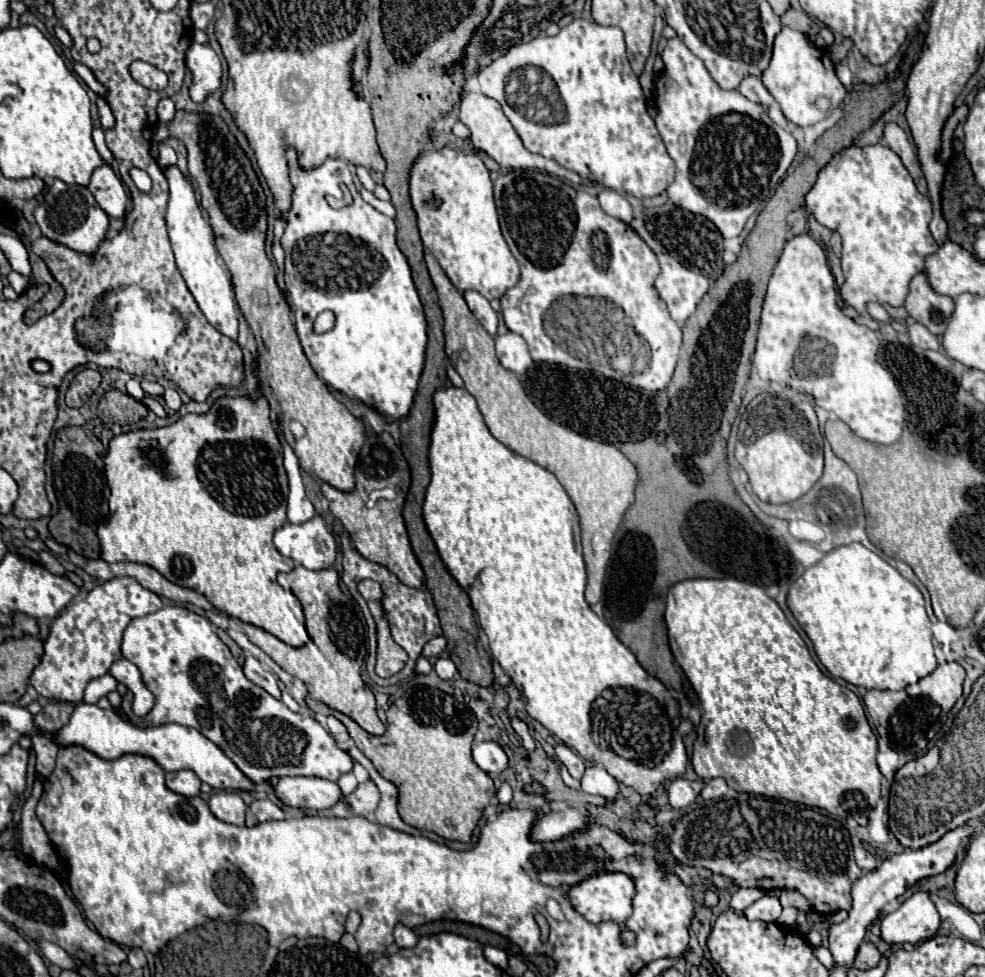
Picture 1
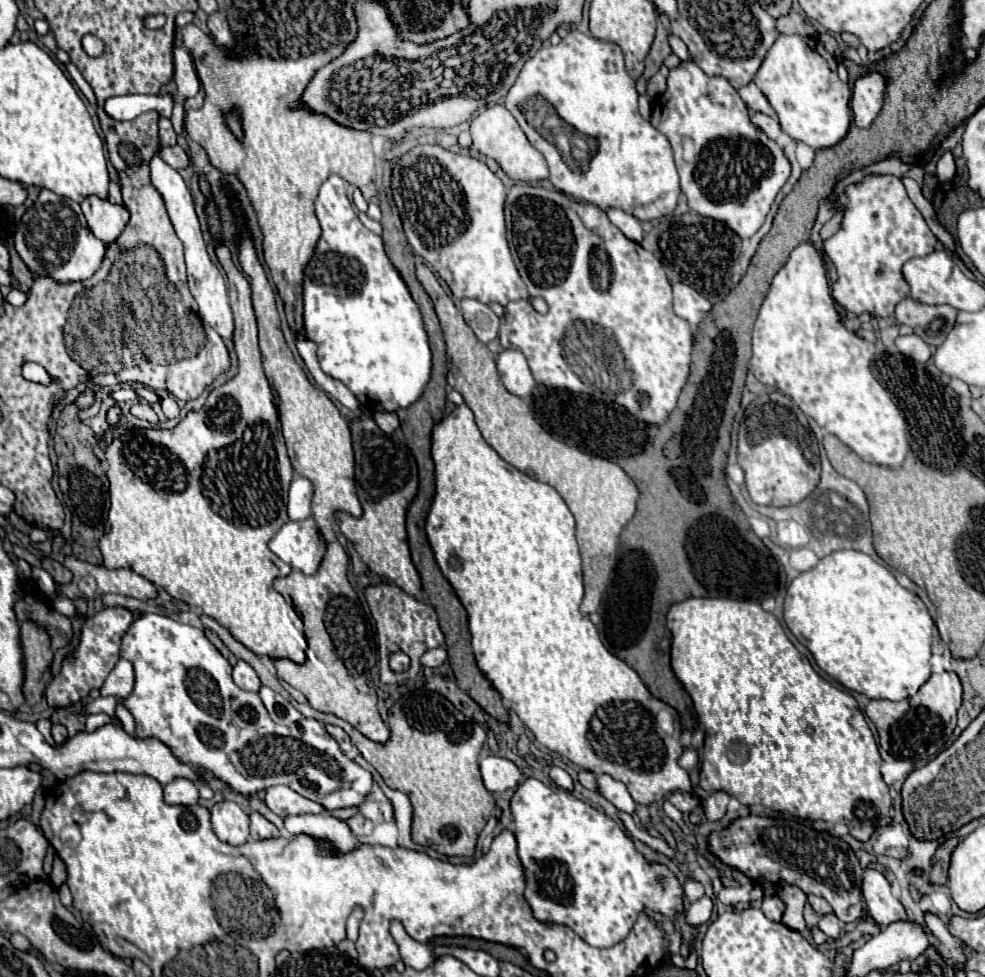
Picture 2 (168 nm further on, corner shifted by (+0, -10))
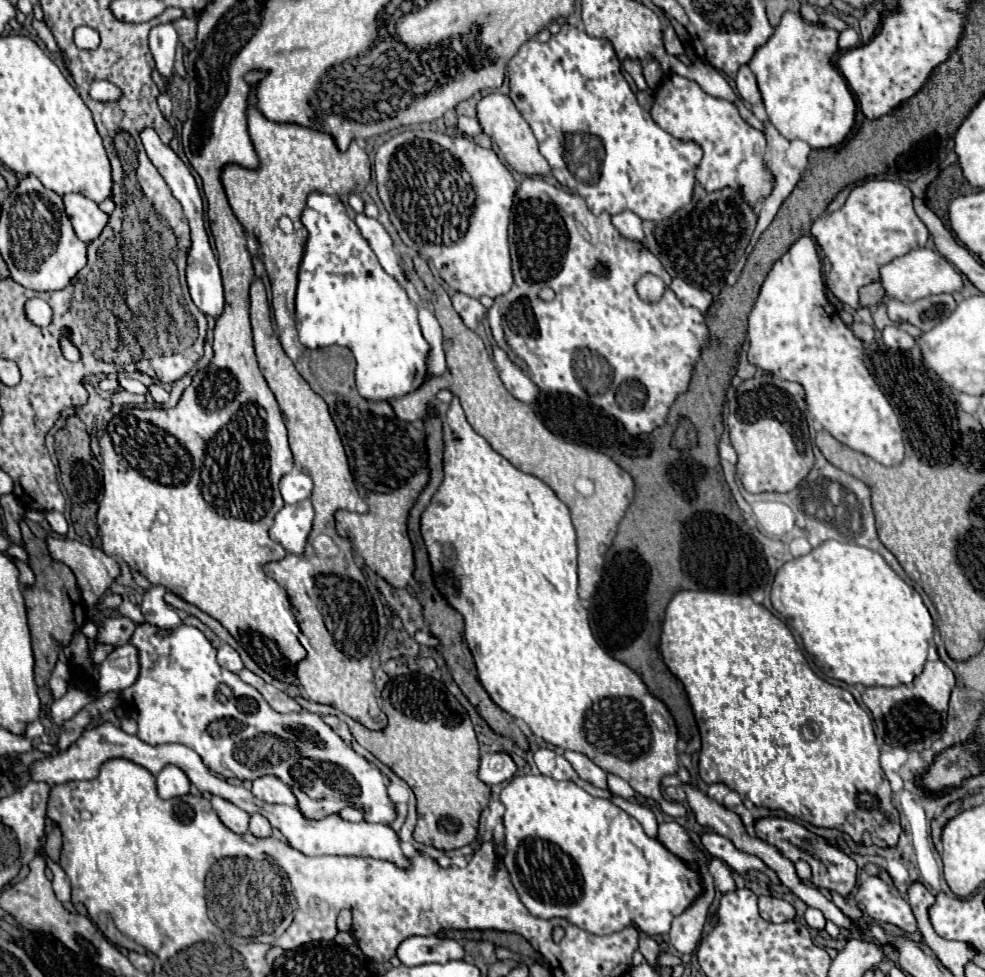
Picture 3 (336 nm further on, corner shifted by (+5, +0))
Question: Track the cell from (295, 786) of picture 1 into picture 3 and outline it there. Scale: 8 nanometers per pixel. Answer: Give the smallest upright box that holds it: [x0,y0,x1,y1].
[252,776,296,806]

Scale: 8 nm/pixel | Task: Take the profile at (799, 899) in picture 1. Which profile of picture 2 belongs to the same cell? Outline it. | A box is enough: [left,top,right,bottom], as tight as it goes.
[807,896,831,914]

